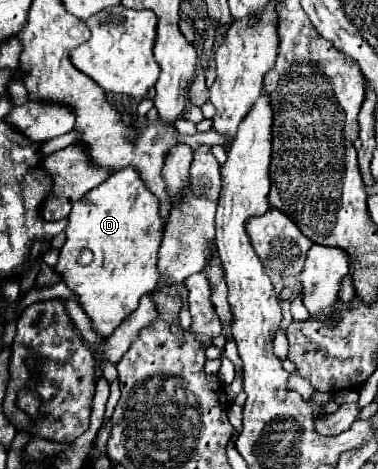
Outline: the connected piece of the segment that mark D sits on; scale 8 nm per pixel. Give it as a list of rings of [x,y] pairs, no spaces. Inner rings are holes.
[[[132,166],[112,172],[108,180],[92,188],[92,192],[84,194],[84,198],[72,206],[68,214],[66,242],[60,248],[58,264],[54,268],[56,272],[62,274],[66,286],[78,294],[80,306],[92,318],[92,326],[98,334],[110,336],[112,330],[138,308],[140,298],[156,290],[156,280],[158,280],[156,264],[158,264],[158,250],[162,236],[164,236],[164,220],[160,216],[160,200],[156,200],[156,196],[146,188],[144,180],[140,178],[140,172]],[[84,250],[92,252],[90,262],[80,262]]]

